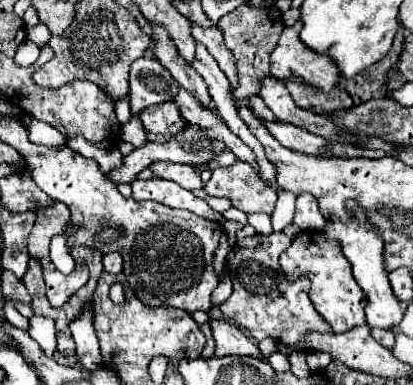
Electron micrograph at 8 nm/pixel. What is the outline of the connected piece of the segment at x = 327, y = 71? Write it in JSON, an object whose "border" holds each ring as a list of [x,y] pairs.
{"border":[[[301,19],[293,27],[285,27],[277,47],[271,53],[271,75],[277,79],[301,77],[307,85],[317,89],[333,89],[341,77],[333,59],[303,45],[299,39]]]}

